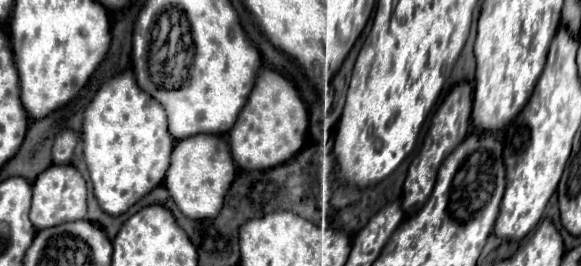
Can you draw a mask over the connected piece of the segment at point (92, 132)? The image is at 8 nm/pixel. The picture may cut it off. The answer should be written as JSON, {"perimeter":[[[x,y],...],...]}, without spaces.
{"perimeter":[[[130,68],[108,78],[94,94],[94,98],[90,100],[84,112],[82,140],[84,140],[84,160],[90,170],[94,196],[98,198],[98,204],[102,206],[102,210],[112,216],[124,214],[134,202],[138,202],[154,186],[162,184],[170,164],[170,154],[174,148],[174,140],[172,136],[168,136],[164,106],[158,100],[152,100],[152,96],[148,96],[148,92],[144,92],[136,84],[136,76],[132,76]]]}

